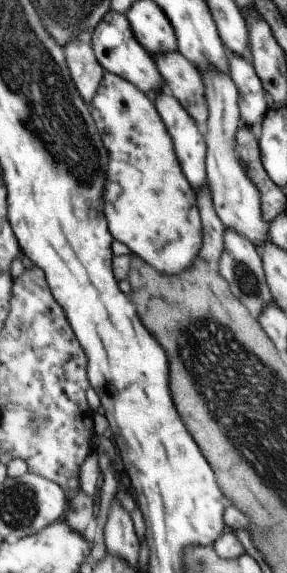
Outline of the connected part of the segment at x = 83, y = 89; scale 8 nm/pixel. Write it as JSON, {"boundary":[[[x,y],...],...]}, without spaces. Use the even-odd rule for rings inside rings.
{"boundary":[[[80,37],[71,39],[67,45],[63,45],[63,52],[71,80],[74,81],[79,95],[82,96],[83,101],[89,107],[91,97],[95,95],[99,81],[105,72],[99,66],[99,63],[96,63],[95,55],[91,50],[91,43],[80,40]]]}

